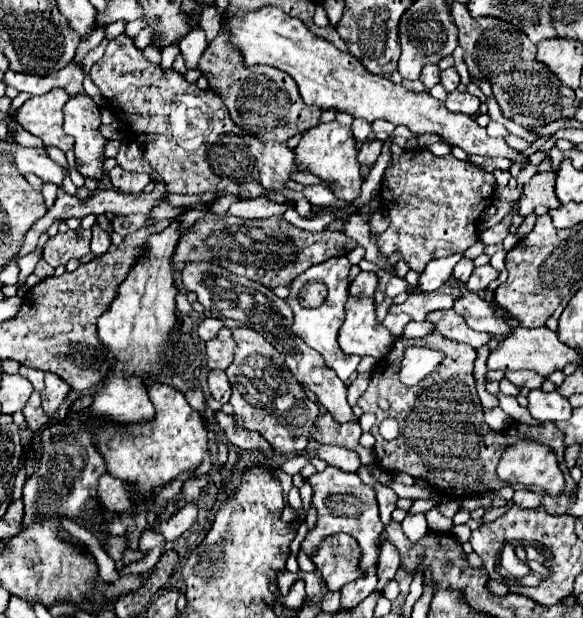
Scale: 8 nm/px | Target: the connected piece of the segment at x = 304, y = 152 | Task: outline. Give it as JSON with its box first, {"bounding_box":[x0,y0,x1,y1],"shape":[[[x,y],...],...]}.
{"bounding_box":[296,120,362,202],"shape":[[[336,120],[328,124],[318,124],[302,134],[300,144],[296,146],[296,166],[300,172],[308,170],[310,174],[328,182],[336,198],[352,202],[360,196],[362,178],[360,178],[360,164],[356,160],[356,140],[352,138],[350,128],[338,124]]]}

